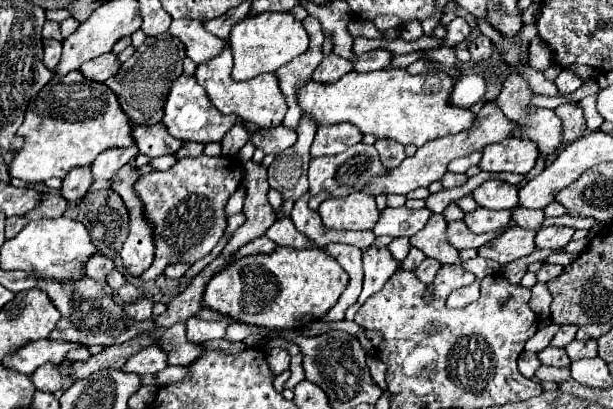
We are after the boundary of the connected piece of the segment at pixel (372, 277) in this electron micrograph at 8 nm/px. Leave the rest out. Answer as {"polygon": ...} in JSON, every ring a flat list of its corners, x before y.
{"polygon":[[369,248,363,252,363,292,359,296,359,304,363,304,373,294,381,292,385,282,397,272,399,262,393,258,393,254,387,248]]}

